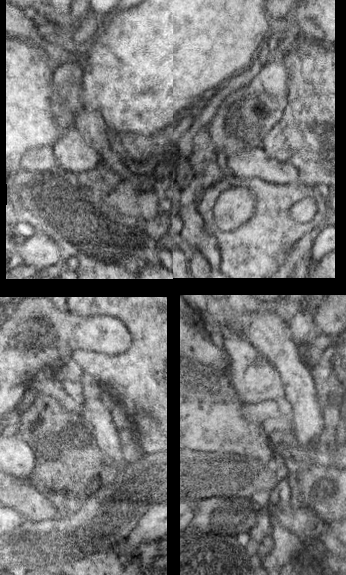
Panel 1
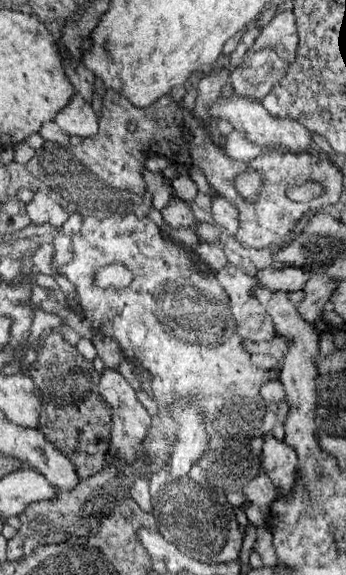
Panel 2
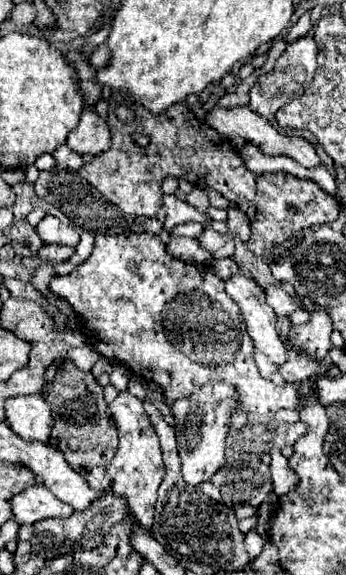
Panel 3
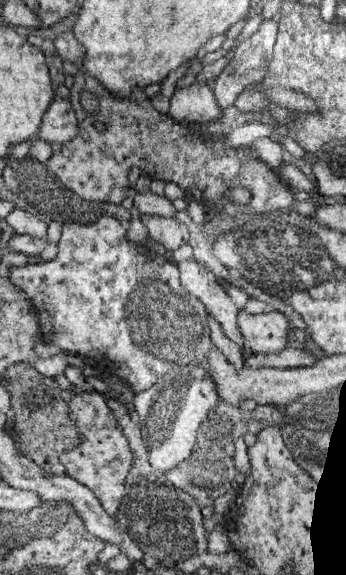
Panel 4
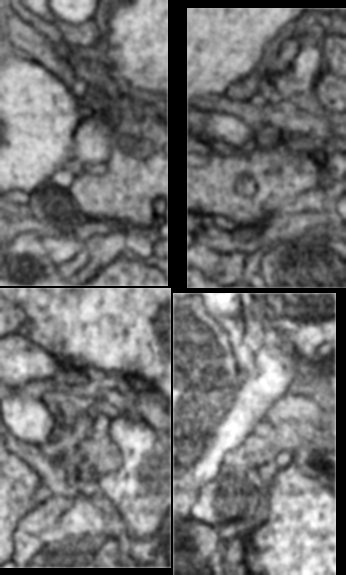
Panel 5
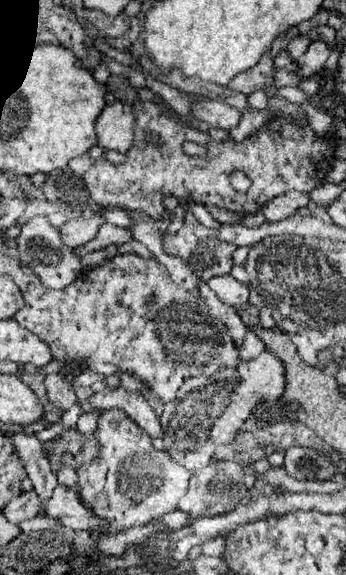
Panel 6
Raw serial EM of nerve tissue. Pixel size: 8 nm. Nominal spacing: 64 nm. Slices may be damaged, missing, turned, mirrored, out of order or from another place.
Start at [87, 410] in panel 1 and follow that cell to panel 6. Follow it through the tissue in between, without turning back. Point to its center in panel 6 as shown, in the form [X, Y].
[133, 485]

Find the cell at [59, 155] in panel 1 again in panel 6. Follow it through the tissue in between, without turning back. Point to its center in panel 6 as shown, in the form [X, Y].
[115, 125]

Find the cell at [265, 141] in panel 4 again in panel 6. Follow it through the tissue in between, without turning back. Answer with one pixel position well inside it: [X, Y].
[286, 206]

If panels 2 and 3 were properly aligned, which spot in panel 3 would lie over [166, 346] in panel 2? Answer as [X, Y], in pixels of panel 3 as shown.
[180, 363]

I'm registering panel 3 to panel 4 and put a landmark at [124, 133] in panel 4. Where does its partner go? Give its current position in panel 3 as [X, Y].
[163, 142]

